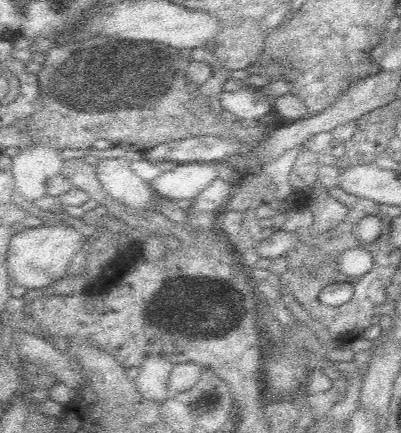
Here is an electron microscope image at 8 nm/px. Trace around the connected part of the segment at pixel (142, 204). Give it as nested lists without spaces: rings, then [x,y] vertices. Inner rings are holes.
[[[101,150],[96,151],[96,157],[99,159],[97,177],[107,191],[107,196],[122,202],[132,210],[155,208],[155,205],[152,204],[152,190],[146,182],[138,180],[138,176],[134,176],[132,172],[114,175],[114,172],[126,171],[126,168],[123,167],[129,167],[131,161],[126,165],[121,160],[118,163],[118,157],[102,159],[99,157],[99,151]],[[131,176],[132,178],[130,178]]]

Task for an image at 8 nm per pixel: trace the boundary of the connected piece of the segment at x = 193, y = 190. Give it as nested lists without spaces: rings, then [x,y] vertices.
[[[198,162],[198,164],[184,164],[172,172],[164,172],[158,180],[154,180],[154,190],[160,196],[176,198],[176,200],[190,200],[200,195],[213,181],[225,175],[221,163]]]

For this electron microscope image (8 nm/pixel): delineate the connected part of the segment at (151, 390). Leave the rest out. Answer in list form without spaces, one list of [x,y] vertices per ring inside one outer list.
[[[166,355],[145,356],[134,378],[136,388],[142,398],[158,403],[164,402],[168,397],[167,382],[172,369],[172,361]]]

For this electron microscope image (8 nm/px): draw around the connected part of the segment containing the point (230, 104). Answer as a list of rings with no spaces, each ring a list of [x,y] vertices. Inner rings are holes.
[[[243,85],[235,91],[218,94],[224,112],[232,112],[233,119],[260,119],[273,111],[274,98],[262,87]]]

